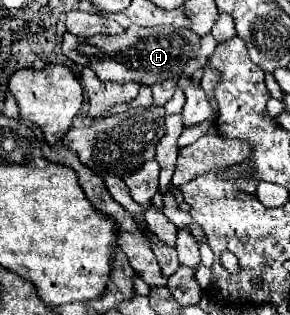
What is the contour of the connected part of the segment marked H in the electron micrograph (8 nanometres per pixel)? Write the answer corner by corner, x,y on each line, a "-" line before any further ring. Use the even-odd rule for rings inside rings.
130,26
118,36
72,36
64,34
62,52
78,66
92,68
100,80
108,82
138,82
138,84
156,84
170,78
176,78
186,68
188,60
192,60
200,50
200,36
190,28
140,28

